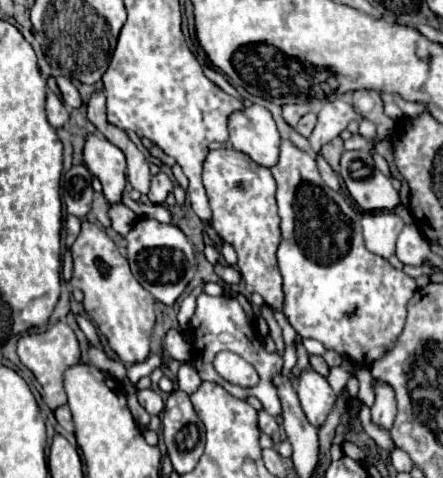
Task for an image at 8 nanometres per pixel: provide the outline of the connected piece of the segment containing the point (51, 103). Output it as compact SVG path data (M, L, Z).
M49 91L47 95L47 121L55 127L61 129L69 121L69 109L63 105L63 101Z

